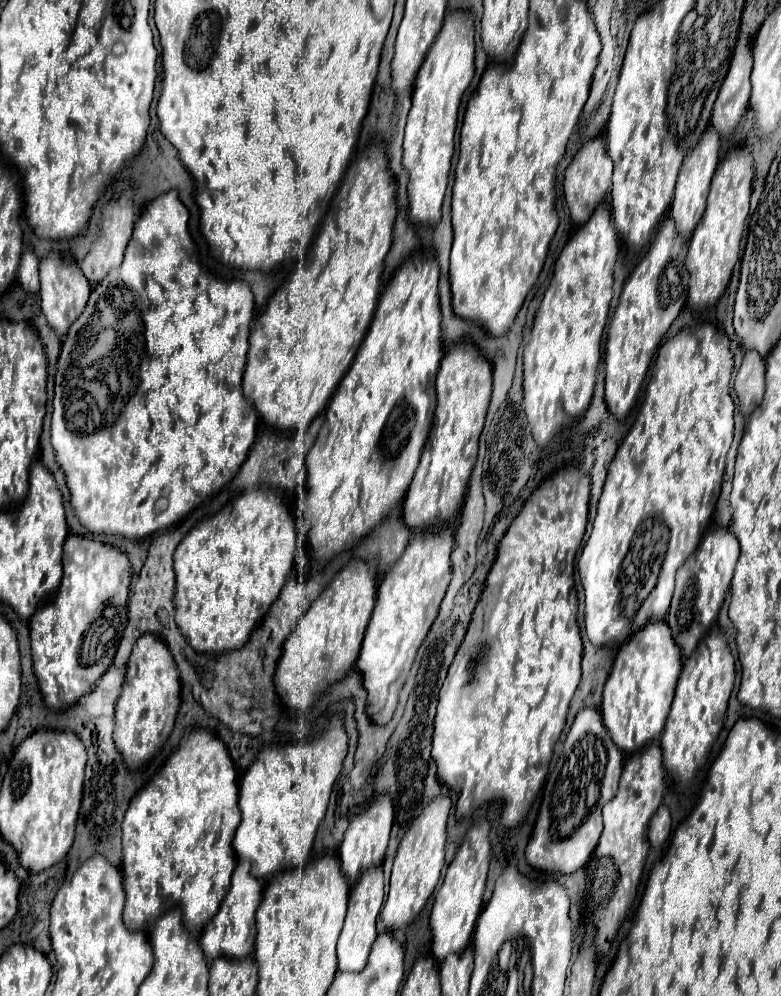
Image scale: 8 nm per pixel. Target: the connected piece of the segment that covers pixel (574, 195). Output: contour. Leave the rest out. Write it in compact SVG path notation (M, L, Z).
M598 136L590 142L586 142L576 152L574 160L570 162L570 166L566 168L566 174L564 174L564 198L570 208L570 216L572 216L574 224L584 224L590 218L594 208L606 196L606 192L610 188L610 178L612 178L612 160L606 154L606 140Z

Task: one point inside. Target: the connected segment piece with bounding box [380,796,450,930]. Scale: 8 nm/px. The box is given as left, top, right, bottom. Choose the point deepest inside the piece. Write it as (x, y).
(416, 870)

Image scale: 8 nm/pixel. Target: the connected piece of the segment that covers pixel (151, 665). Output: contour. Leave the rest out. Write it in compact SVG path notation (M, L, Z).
M142 636L130 654L126 666L126 680L122 684L122 694L116 702L116 724L114 724L114 742L128 768L140 768L146 764L168 740L176 712L180 706L180 676L176 662L156 636Z

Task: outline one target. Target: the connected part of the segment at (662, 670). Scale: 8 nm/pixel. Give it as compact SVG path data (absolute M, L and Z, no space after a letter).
M650 620L620 646L604 686L600 712L606 730L622 752L640 750L646 742L660 736L674 698L680 670L680 648L674 642L668 624L662 620Z

